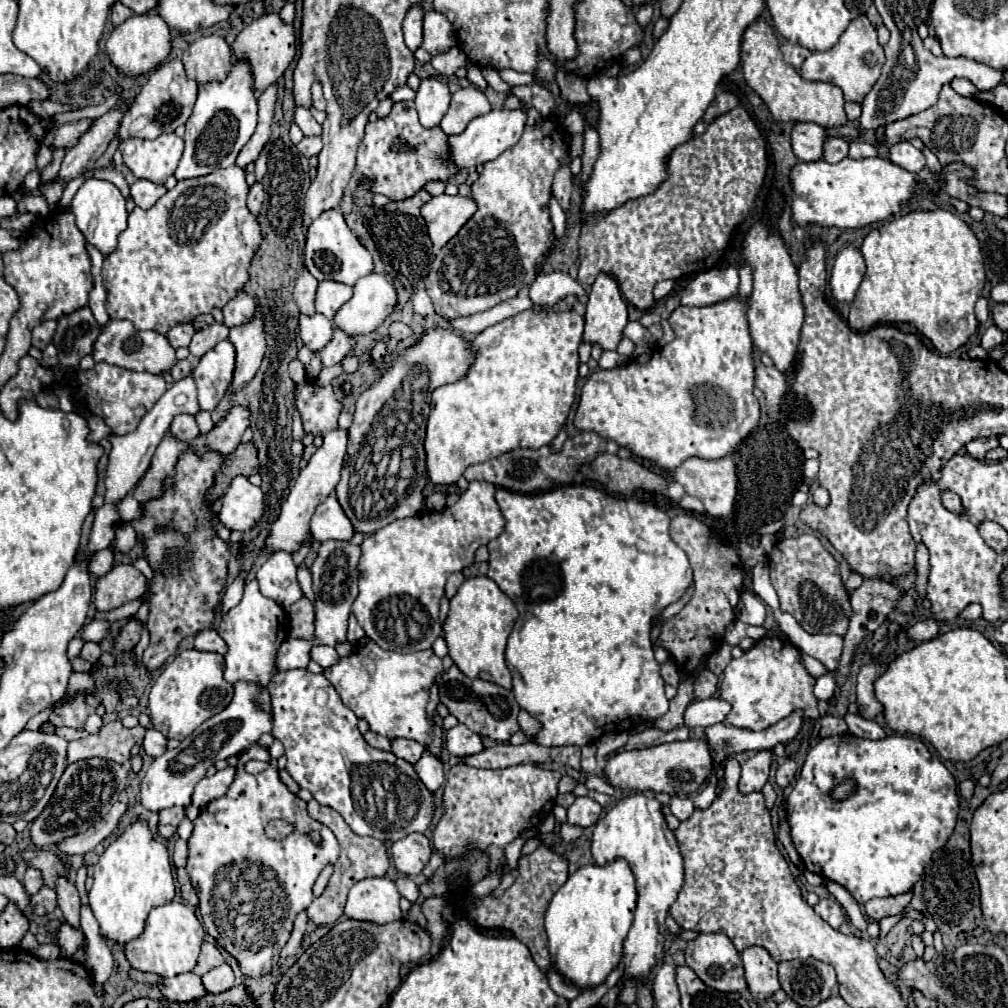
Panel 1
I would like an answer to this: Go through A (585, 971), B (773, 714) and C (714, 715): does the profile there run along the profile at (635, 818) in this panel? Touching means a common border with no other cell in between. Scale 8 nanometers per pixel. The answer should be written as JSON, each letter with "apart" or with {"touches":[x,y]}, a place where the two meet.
{"A":{"touches":[636,899]},"B":"apart","C":"apart"}

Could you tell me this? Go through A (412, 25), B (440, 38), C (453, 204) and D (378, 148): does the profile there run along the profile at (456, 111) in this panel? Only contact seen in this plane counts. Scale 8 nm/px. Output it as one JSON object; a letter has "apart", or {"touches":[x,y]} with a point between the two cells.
{"A":"apart","B":"apart","C":"apart","D":{"touches":[443,130]}}

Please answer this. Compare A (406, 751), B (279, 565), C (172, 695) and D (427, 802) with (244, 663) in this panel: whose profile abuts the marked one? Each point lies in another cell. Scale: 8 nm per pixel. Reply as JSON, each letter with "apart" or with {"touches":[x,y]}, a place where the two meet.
{"A":"apart","B":{"touches":[268,597]},"C":{"touches":[223,672]},"D":{"touches":[271,678]}}

